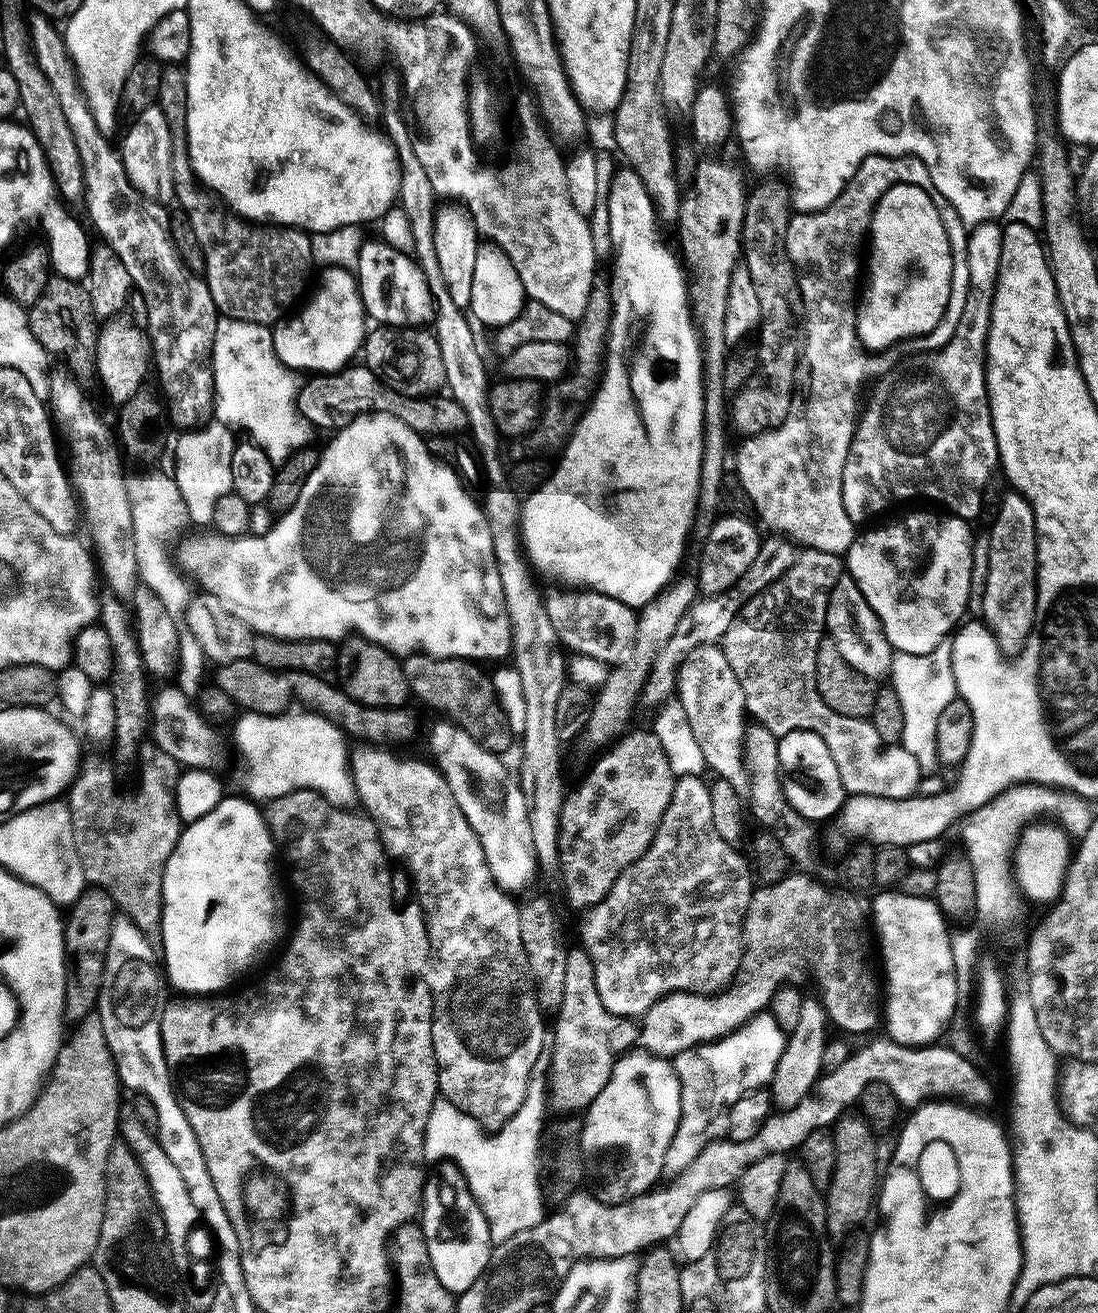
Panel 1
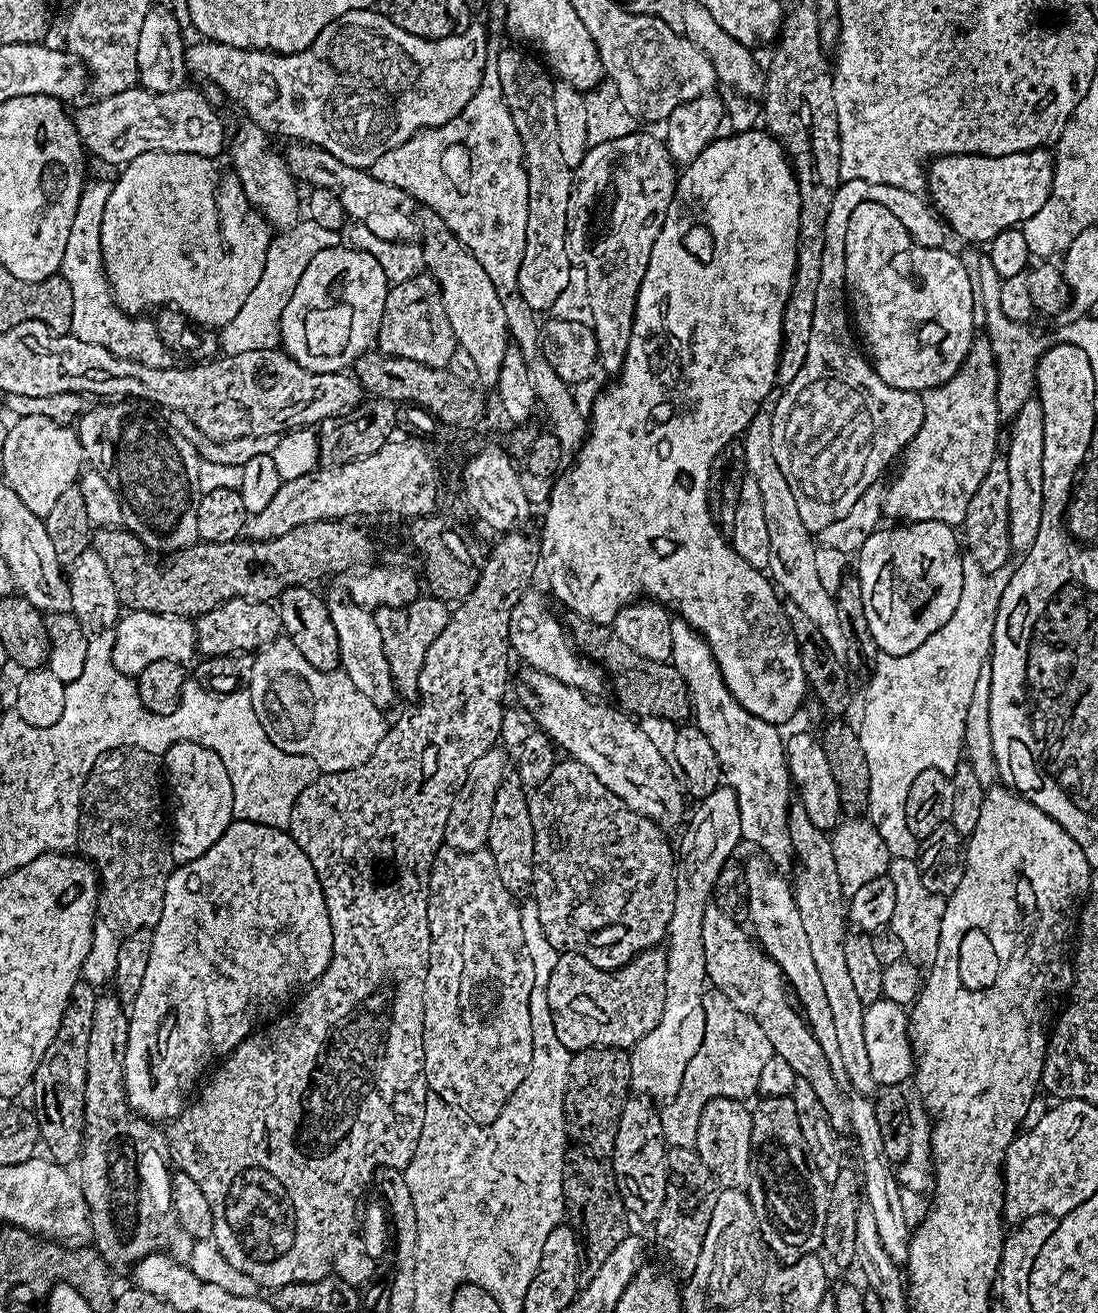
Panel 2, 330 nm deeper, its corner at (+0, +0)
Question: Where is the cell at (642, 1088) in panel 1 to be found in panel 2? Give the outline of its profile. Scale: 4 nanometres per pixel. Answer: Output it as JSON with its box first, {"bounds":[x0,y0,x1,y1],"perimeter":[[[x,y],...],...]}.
{"bounds":[630,984,706,1102],"perimeter":[[[666,984],[664,1009],[662,1016],[658,1018],[658,1026],[654,1026],[650,1034],[643,1036],[630,1052],[630,1088],[633,1093],[647,1096],[656,1102],[667,1102],[675,1096],[684,1081],[686,1066],[690,1058],[694,1058],[704,1037],[705,995],[706,988],[696,988],[696,984],[680,984],[680,988]]]}

